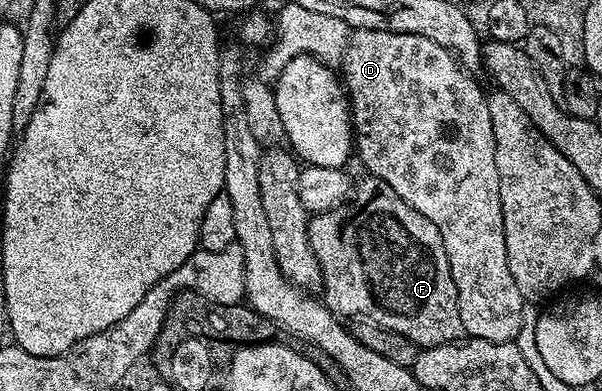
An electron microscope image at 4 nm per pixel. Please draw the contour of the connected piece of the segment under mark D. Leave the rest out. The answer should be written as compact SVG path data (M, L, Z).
M355 30L350 37L350 43L342 55L340 64L340 79L346 89L346 98L350 101L350 117L354 125L354 145L356 159L366 166L365 170L375 175L380 181L392 185L408 205L412 205L432 225L440 229L440 237L444 241L444 249L448 253L448 265L452 269L452 281L456 281L456 293L460 305L460 321L464 321L467 336L496 341L497 343L515 342L522 324L522 309L524 300L520 289L516 289L516 281L512 281L512 269L508 269L508 253L504 245L504 213L500 205L500 173L496 173L496 149L492 133L492 117L486 104L488 95L478 88L475 76L467 71L448 49L436 45L428 37L420 37L412 33L396 33L395 31L364 31Z

